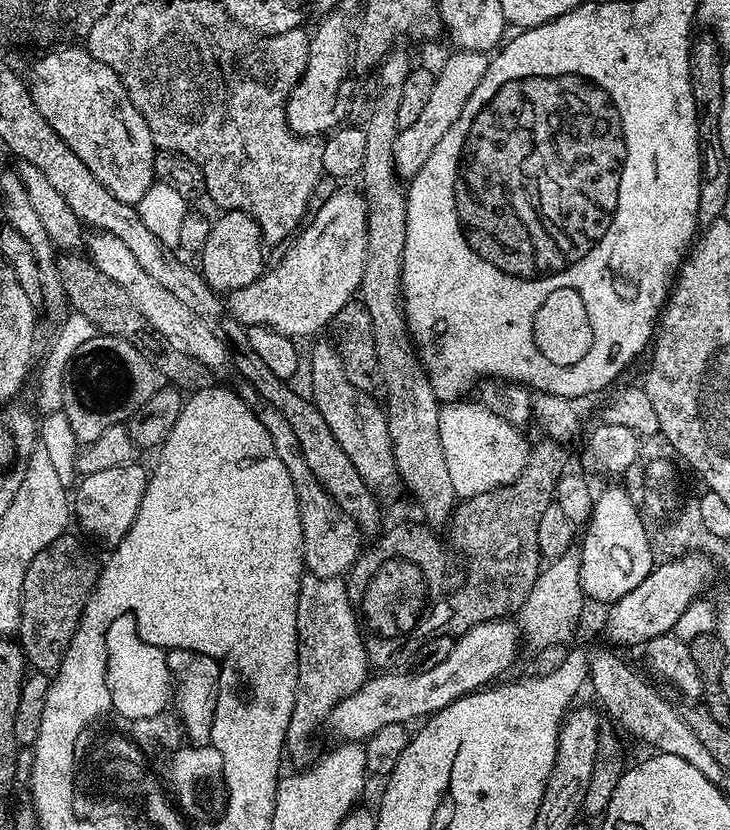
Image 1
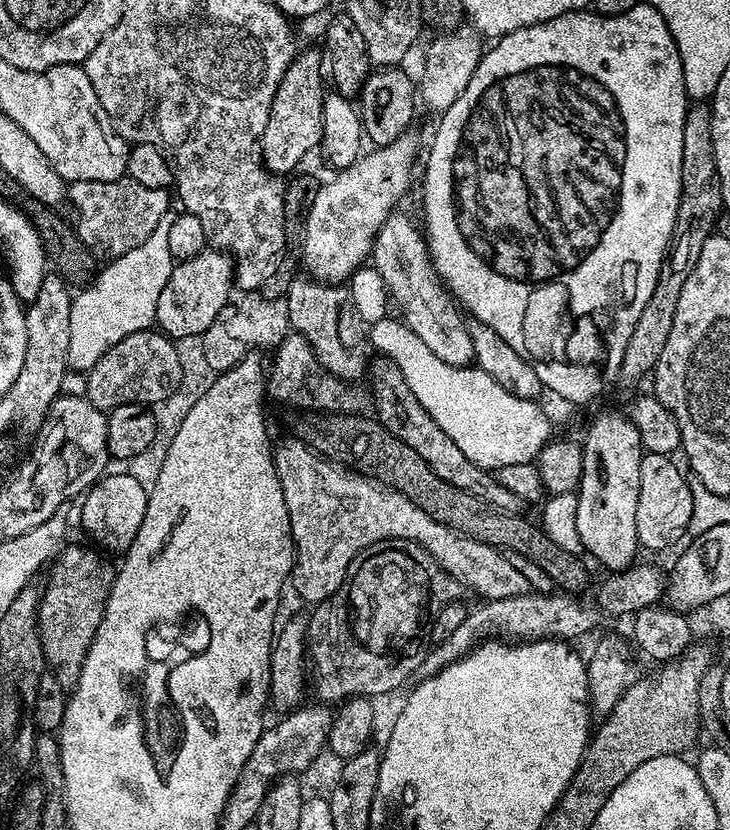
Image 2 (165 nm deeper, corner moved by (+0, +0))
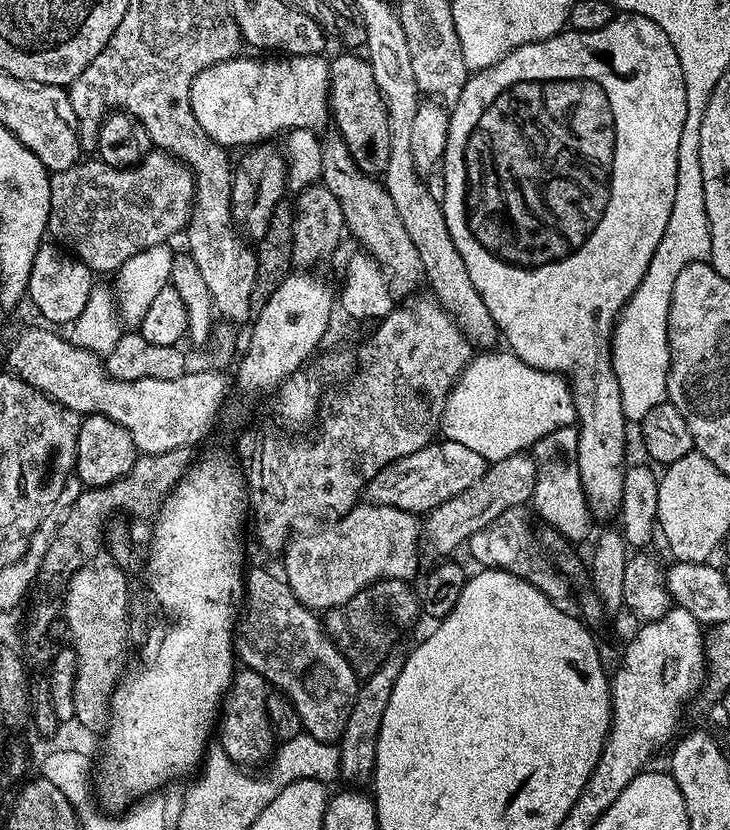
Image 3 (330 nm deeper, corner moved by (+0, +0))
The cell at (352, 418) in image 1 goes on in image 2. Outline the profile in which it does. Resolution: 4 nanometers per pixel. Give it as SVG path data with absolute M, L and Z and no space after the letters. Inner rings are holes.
M303 278L288 288L288 323L297 336L306 338L323 366L324 371L340 380L356 382L365 375L370 359L370 345L366 325L354 307L352 295L340 284L326 284L323 280Z

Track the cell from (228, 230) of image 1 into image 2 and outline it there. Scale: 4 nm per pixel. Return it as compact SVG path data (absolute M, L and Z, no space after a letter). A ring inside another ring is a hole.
M211 246L205 247L194 258L181 260L173 267L162 294L158 294L155 327L173 341L190 335L203 335L210 322L218 318L222 306L228 304L233 292L232 257Z

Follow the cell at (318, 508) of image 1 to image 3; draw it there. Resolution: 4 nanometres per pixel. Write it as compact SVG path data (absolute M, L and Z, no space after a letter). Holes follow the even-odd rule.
M360 502L345 516L331 522L333 524L328 524L309 536L293 535L282 553L283 579L288 581L290 590L294 590L294 598L298 598L298 602L302 602L306 607L313 610L339 608L348 600L356 600L359 592L370 587L375 580L408 580L415 574L416 551L419 550L420 544L422 546L422 524L413 513L403 512L385 504Z

